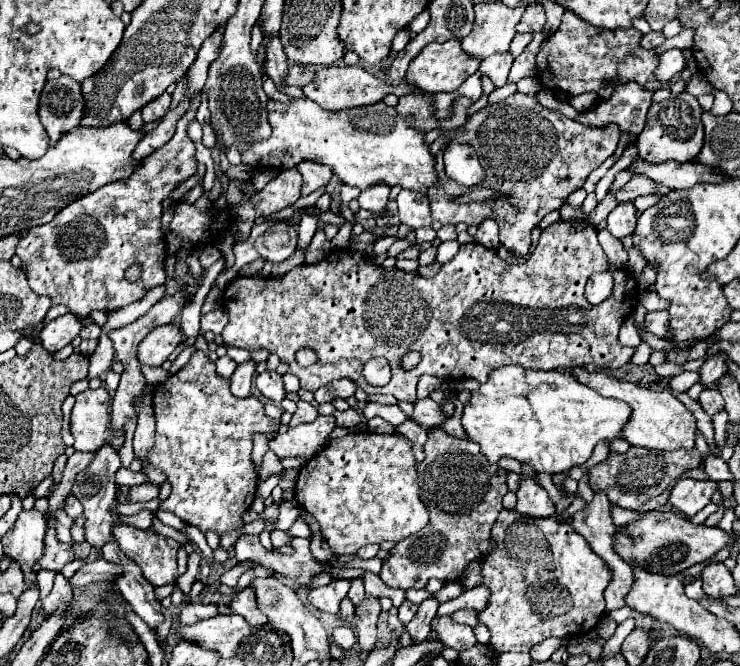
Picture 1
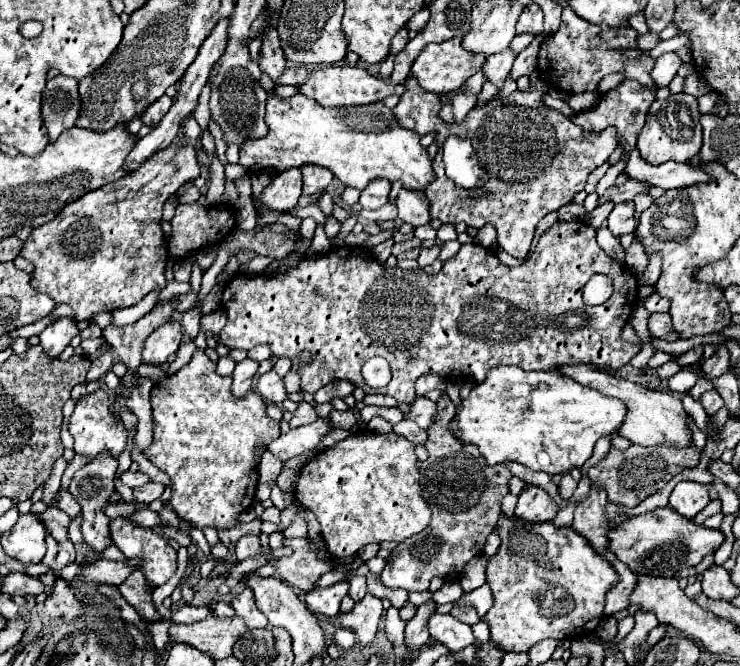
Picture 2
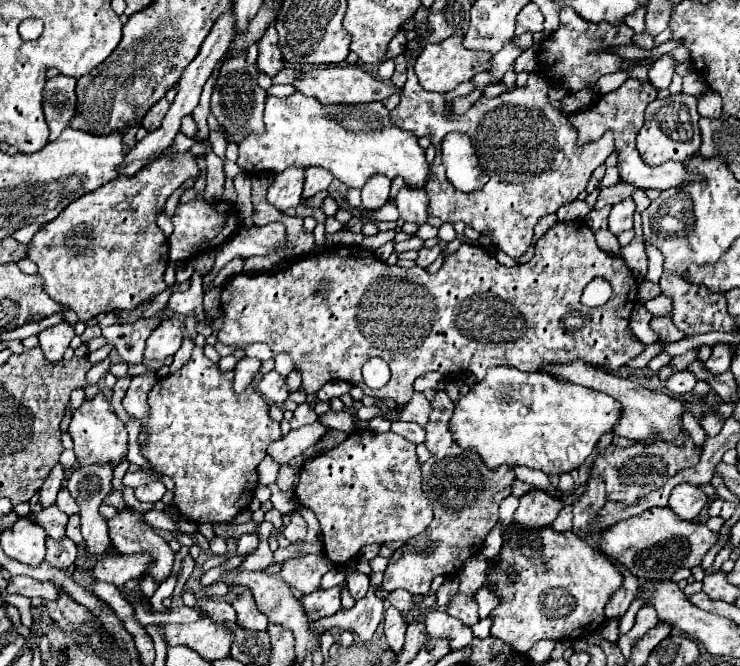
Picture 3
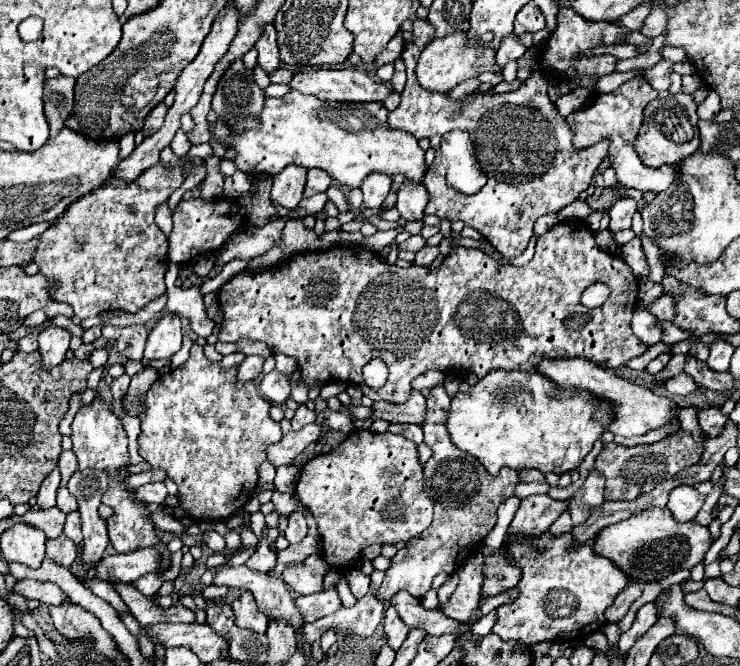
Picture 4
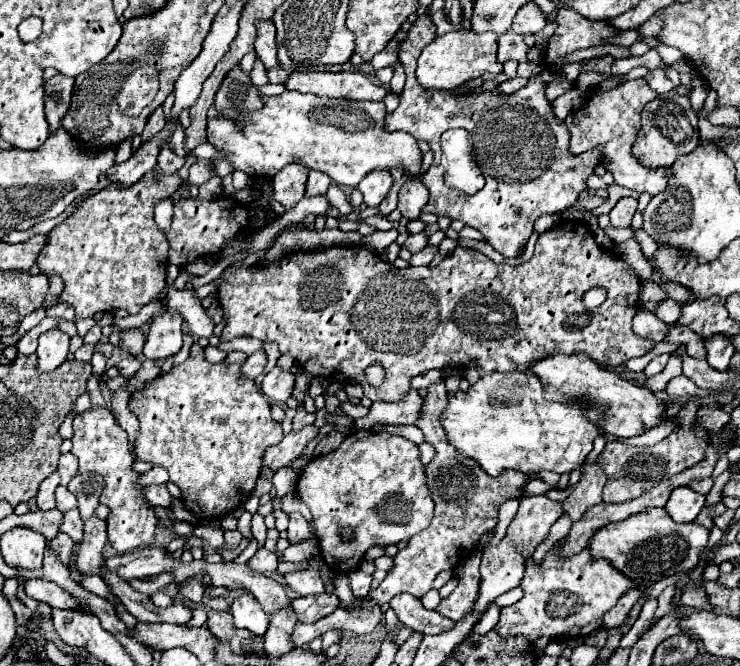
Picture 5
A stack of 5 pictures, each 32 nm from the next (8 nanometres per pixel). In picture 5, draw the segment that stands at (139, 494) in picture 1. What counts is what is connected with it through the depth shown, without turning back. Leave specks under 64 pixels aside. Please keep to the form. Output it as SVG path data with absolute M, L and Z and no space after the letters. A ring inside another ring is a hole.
M164 484L146 486L144 494L154 506L162 506L162 508L170 508L172 506L172 496L170 496L170 492L168 492L168 488Z

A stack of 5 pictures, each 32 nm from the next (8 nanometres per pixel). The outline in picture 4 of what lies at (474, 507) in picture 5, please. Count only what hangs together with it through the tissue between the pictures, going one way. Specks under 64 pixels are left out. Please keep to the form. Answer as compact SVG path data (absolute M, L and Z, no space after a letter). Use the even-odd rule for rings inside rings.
M434 386L430 390L430 396L426 398L426 420L422 422L424 442L434 450L434 456L424 466L424 484L428 496L434 502L434 520L422 534L410 538L406 542L406 548L392 558L392 566L386 570L382 586L374 592L380 602L390 600L400 590L422 598L430 590L436 574L454 574L462 566L462 562L472 552L476 552L478 542L482 542L494 528L498 506L506 498L514 496L514 488L520 482L518 472L512 468L502 468L498 476L488 476L488 472L480 468L478 460L472 460L472 456L464 456L464 452L460 452L448 440L448 432L444 428L448 408L450 396L446 394L444 386Z

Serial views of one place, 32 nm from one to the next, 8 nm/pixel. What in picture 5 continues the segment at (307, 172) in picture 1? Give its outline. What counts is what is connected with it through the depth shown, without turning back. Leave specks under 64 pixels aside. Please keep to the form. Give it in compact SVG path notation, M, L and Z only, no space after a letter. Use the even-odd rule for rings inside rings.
M312 170L308 176L308 186L306 186L306 196L318 196L318 194L326 194L328 186L332 180L328 180L328 176L324 176L324 172L316 172Z

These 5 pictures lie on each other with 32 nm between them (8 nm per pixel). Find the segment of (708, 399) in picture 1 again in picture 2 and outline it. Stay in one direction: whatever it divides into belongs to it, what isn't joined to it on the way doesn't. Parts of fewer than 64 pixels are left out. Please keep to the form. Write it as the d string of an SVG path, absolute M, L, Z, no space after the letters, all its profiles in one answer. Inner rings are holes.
M714 389L702 394L699 401L709 416L713 416L716 412L718 412L718 408L724 406L724 401Z

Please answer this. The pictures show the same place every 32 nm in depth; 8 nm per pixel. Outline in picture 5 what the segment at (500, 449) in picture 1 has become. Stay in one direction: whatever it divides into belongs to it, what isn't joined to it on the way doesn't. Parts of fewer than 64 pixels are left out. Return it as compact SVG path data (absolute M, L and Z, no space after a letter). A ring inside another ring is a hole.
M494 372L494 374L488 374L488 376L482 376L476 384L472 384L468 390L458 390L450 396L448 392L448 406L446 410L442 412L440 416L440 424L446 432L446 440L462 454L462 456L468 456L468 458L474 458L480 468L484 468L486 474L490 476L498 476L502 470L520 470L520 472L526 472L526 474L534 474L534 472L542 472L542 470L550 470L550 472L558 472L558 474L564 474L564 472L572 472L576 468L582 466L584 458L588 456L588 452L592 450L592 440L598 436L600 432L600 426L588 422L588 418L584 416L584 408L580 404L552 404L552 402L546 402L542 398L542 384L540 380L536 380L536 376L532 376L530 372L508 372L508 374L502 374L502 372Z

